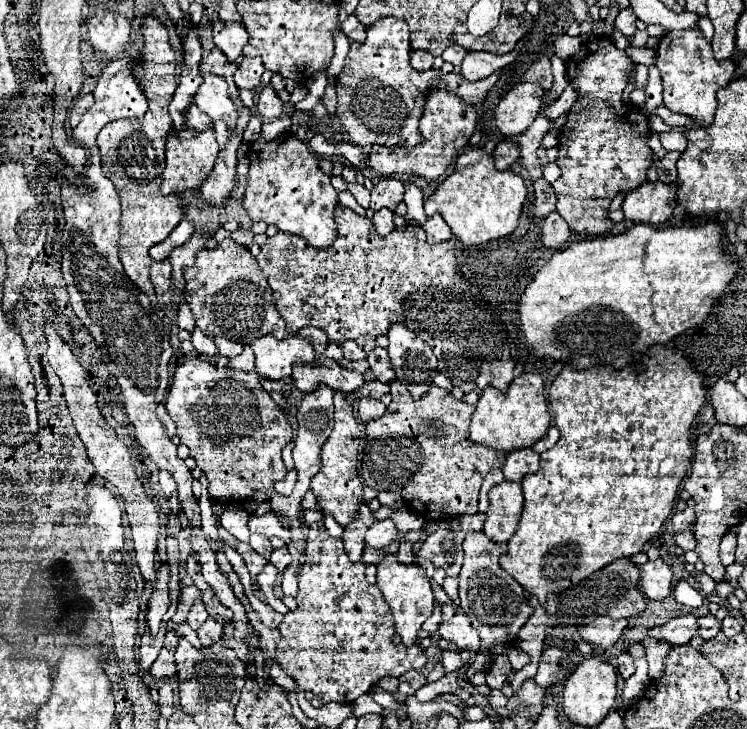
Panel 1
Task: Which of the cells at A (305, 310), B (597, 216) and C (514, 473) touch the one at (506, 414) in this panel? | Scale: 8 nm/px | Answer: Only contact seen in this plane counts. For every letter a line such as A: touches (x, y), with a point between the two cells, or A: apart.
A: touches (497, 389)
B: apart
C: touches (520, 448)

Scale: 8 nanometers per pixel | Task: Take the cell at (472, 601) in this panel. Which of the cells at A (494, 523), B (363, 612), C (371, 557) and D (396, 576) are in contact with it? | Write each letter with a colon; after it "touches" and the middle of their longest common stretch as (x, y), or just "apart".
A: touches (492, 539)
B: apart
C: apart
D: apart

